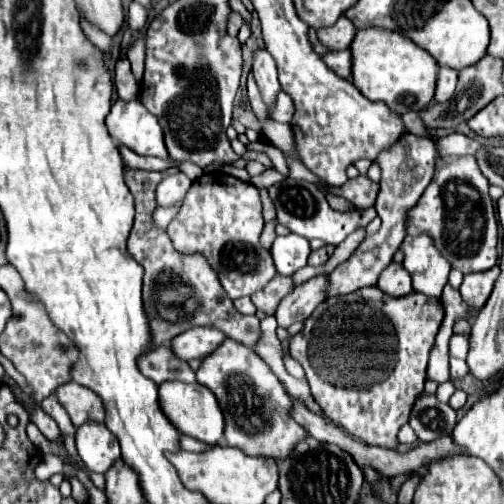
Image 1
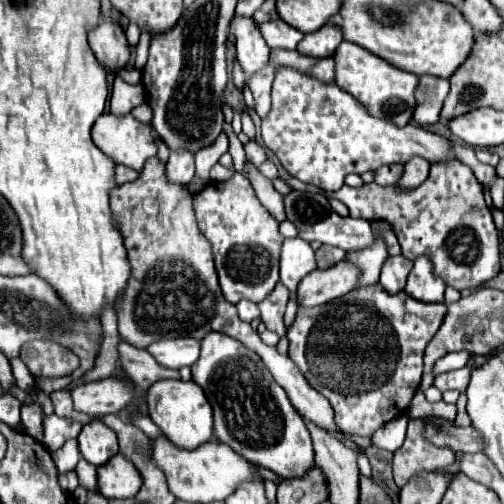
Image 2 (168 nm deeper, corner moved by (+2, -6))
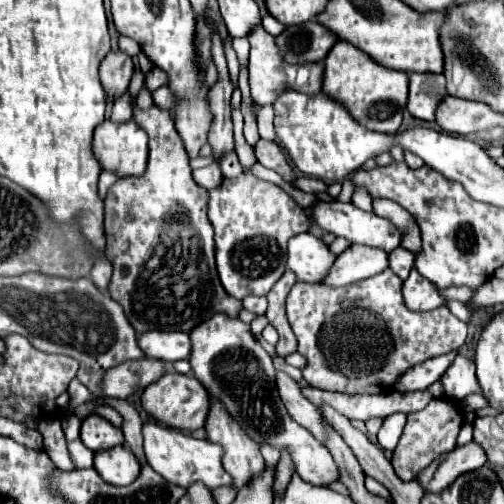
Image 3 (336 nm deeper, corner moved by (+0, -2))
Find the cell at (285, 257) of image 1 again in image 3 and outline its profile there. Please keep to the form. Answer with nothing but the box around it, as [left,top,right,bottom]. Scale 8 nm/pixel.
[288,233,334,283]

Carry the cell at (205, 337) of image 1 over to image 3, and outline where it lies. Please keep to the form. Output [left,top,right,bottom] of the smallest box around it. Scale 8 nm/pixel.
[138,331,192,361]

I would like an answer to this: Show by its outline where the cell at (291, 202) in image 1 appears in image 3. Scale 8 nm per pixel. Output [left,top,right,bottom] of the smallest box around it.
[312,199,400,253]

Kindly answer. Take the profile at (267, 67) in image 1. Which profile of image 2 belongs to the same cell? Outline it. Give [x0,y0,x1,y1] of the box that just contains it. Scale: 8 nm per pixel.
[230,15,270,79]

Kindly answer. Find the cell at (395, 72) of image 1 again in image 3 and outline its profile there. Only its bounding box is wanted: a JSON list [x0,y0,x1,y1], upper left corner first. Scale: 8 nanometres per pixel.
[322,39,408,133]

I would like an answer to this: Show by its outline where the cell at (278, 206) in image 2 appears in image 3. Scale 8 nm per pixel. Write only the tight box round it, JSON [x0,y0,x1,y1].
[232,109,256,173]

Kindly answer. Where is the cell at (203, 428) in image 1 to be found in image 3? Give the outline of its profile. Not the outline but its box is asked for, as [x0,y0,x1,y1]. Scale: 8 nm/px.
[142,373,210,431]

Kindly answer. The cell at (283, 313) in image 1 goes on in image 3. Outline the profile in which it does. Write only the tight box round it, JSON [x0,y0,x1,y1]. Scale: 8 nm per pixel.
[320,245,388,287]

